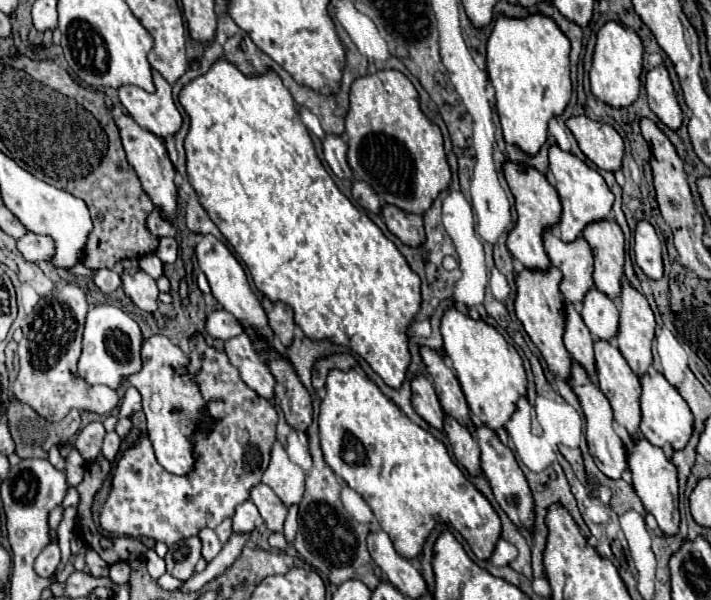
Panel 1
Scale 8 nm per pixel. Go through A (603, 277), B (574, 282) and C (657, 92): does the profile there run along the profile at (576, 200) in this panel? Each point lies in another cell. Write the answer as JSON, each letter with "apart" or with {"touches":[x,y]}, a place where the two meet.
{"A":{"touches":[593,222]},"B":{"touches":[565,240]},"C":"apart"}

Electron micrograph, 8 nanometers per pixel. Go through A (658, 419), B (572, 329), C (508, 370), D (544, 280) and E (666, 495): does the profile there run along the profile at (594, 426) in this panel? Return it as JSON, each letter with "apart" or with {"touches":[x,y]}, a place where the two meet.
{"A":"apart","B":{"touches":[583,368]},"C":"apart","D":{"touches":[569,369]},"E":{"touches":[625,455]}}

